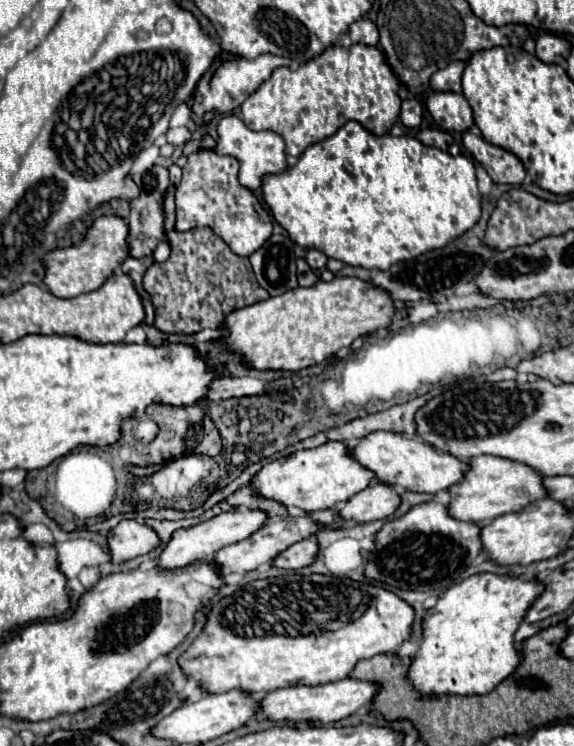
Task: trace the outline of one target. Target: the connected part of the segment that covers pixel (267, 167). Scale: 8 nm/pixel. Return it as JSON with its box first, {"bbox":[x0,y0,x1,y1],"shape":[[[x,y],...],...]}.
{"bbox":[216,116,286,194],"shape":[[[224,116],[218,122],[218,144],[216,144],[218,154],[228,154],[240,160],[240,184],[250,188],[254,194],[260,194],[262,190],[262,180],[268,174],[278,174],[286,170],[286,152],[284,152],[284,140],[270,130],[264,132],[254,132],[250,130],[238,116]]]}

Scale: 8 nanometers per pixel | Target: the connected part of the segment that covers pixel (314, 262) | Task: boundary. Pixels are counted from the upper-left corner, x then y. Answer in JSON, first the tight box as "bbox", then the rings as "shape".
{"bbox":[306,248,328,270],"shape":[[[310,248],[308,254],[306,254],[306,262],[312,270],[324,270],[326,268],[326,262],[328,262],[328,256],[316,248]]]}

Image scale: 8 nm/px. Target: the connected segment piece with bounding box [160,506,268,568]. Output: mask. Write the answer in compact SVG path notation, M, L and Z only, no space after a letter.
M238 506L232 512L224 512L220 516L214 516L206 522L200 522L186 530L176 530L172 540L166 544L164 552L160 554L160 566L162 568L184 568L198 560L210 560L214 558L214 552L222 550L224 546L242 542L250 538L258 528L262 528L268 522L268 514L264 510L250 510L246 506Z

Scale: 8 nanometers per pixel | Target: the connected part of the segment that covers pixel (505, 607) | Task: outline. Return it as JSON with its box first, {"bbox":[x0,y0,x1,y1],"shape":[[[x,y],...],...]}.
{"bbox":[408,574,542,696],"shape":[[[474,574],[460,584],[448,588],[438,604],[426,612],[424,618],[424,640],[422,648],[416,652],[414,662],[410,666],[408,678],[412,686],[420,694],[460,694],[460,696],[474,696],[474,694],[488,694],[492,692],[514,668],[518,668],[518,660],[522,660],[520,650],[514,646],[514,634],[524,622],[526,608],[534,604],[534,600],[542,594],[542,582],[538,580],[524,580],[518,576],[508,574]]]}

